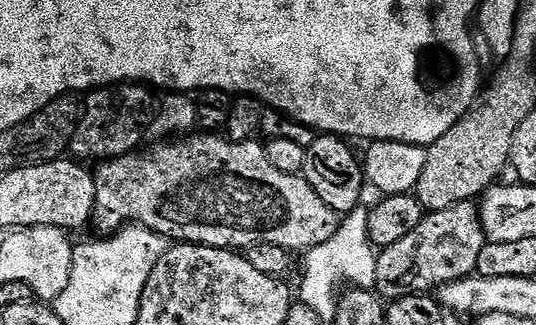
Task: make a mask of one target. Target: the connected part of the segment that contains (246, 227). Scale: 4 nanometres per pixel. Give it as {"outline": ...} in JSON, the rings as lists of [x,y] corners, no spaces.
{"outline":[[[223,133],[195,134],[155,141],[152,147],[144,146],[128,155],[106,158],[98,164],[99,168],[94,168],[95,211],[91,223],[100,236],[110,237],[135,224],[148,227],[168,240],[199,243],[203,247],[246,249],[254,243],[270,241],[292,253],[306,253],[337,233],[340,212],[325,205],[302,174],[281,173],[281,169],[270,163],[262,142],[238,143]]]}

